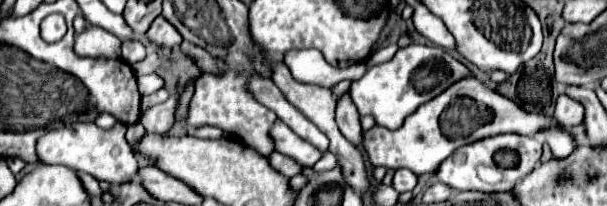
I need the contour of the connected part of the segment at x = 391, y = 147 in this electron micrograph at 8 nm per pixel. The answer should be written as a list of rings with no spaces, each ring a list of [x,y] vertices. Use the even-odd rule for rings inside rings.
[[[474,75],[452,83],[446,91],[430,99],[414,111],[414,115],[406,117],[404,125],[398,131],[390,131],[374,125],[370,131],[364,131],[364,153],[372,167],[390,167],[400,169],[406,167],[416,175],[434,173],[438,165],[452,155],[462,145],[474,143],[476,139],[484,139],[498,133],[518,133],[518,135],[536,135],[548,127],[560,127],[554,117],[546,117],[542,113],[530,113],[518,107],[512,99],[500,95],[496,89],[486,87]]]

